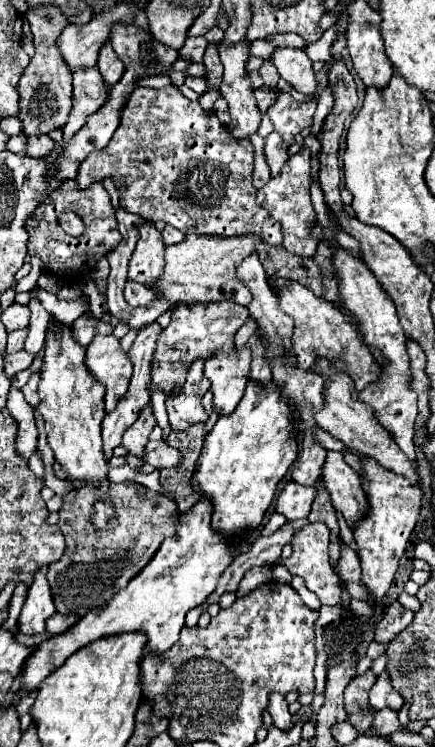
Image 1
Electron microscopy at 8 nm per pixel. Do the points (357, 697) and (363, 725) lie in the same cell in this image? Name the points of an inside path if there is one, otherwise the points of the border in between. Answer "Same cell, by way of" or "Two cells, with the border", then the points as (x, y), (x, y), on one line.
Two cells, with the border (349, 714), (362, 713), (364, 712), (364, 710), (368, 709), (368, 706), (370, 706)

